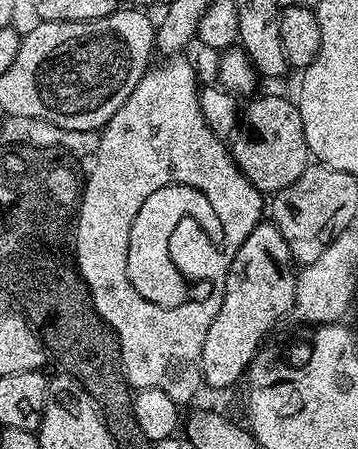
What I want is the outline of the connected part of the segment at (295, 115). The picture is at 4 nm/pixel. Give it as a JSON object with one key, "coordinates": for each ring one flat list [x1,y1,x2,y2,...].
{"coordinates":[[267,94,264,98,252,97,248,106,244,105,238,127,230,139,229,149,231,159,237,168,257,189,267,196,274,196,281,188,293,184,301,172,309,165,309,151,305,140,305,128,301,124,301,112,294,101,287,98,278,98,275,94]]}

